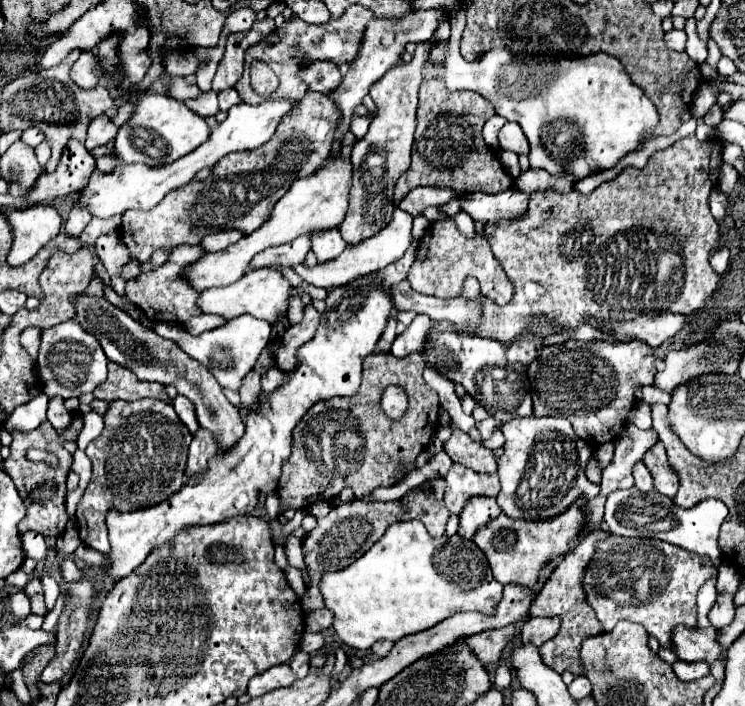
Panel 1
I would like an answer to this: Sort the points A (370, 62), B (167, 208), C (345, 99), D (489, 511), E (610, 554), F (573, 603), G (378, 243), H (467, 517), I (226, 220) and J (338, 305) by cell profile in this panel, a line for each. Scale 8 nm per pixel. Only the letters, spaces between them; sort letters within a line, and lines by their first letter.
A C
B I
D H
E
F
G
J

